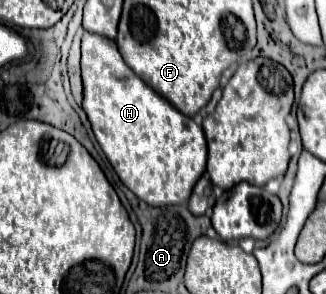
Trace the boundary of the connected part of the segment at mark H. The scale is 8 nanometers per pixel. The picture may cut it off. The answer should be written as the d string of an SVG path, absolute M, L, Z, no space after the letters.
M84 32L82 36L82 80L84 80L84 110L92 124L94 136L102 146L106 158L114 166L116 174L140 200L150 206L162 204L186 204L194 184L206 170L206 136L190 116L184 116L168 100L158 96L146 86L122 60L116 42L98 34Z

